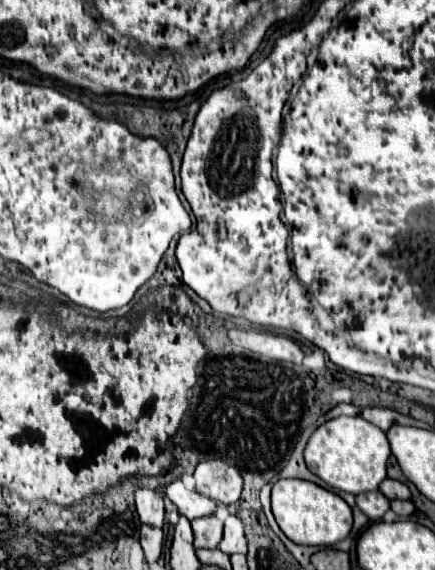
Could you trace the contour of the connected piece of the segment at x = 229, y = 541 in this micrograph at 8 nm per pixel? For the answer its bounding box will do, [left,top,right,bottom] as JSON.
[218,516,248,554]

